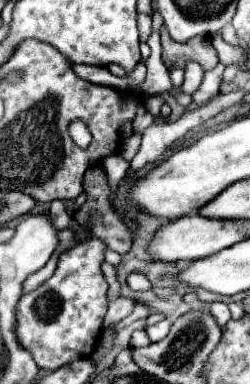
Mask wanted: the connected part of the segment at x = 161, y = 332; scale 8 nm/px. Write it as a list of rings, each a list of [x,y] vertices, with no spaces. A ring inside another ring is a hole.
[[[165,318],[163,322],[157,322],[153,326],[145,326],[145,332],[147,332],[147,336],[149,336],[151,342],[157,342],[157,340],[163,340],[167,336],[171,324],[173,324],[173,320],[171,318]]]

